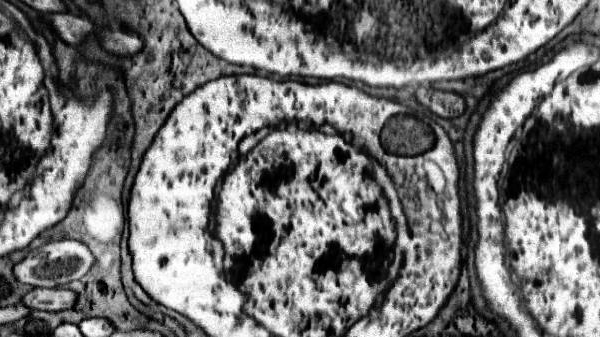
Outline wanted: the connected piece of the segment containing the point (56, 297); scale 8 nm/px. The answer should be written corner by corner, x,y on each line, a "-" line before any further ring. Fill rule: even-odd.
35,288
25,294
23,304
35,310
67,310
75,304
77,292
67,288

